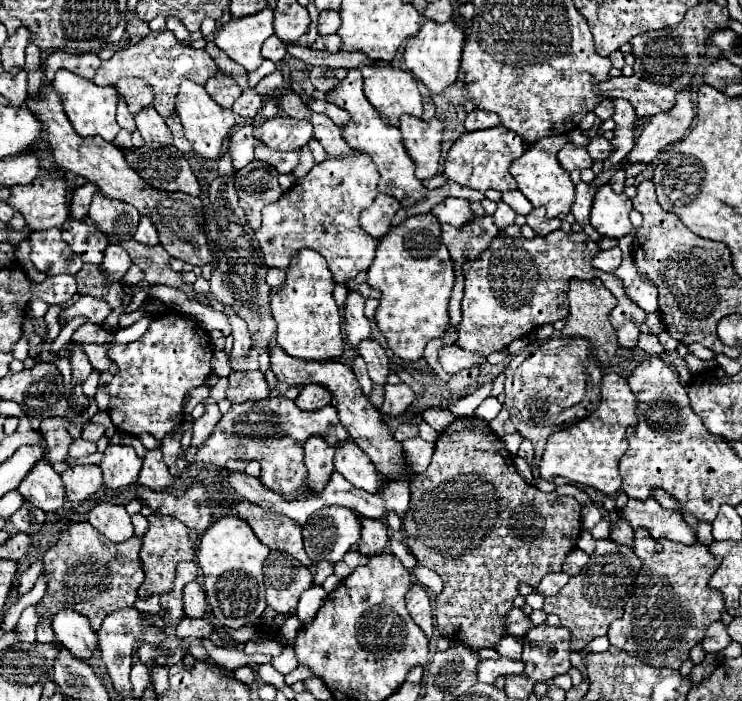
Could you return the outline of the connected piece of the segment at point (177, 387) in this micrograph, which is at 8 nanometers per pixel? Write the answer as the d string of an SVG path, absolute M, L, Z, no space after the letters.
M178 312L164 314L154 318L146 334L130 344L116 344L110 348L108 356L118 364L120 374L112 376L110 372L100 374L100 386L110 392L108 414L114 426L126 434L152 434L156 440L162 440L168 432L176 430L182 420L182 402L186 394L206 384L206 378L212 372L212 346L208 334L202 326Z

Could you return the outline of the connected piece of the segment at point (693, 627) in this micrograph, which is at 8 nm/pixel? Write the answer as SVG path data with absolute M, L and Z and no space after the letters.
M638 528L634 542L634 552L644 560L644 572L636 578L636 588L632 596L628 596L628 604L624 608L624 616L614 620L608 630L608 640L616 648L626 648L634 656L648 664L656 664L658 668L680 668L680 664L688 658L690 648L696 642L704 640L704 632L714 620L720 620L724 612L722 592L710 588L710 578L720 566L720 556L714 556L704 544L680 544L668 538L652 538L648 528Z

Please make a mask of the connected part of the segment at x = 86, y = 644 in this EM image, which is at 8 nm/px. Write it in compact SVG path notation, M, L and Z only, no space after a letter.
M72 608L60 610L52 620L52 628L56 640L76 658L90 658L98 646L96 632L92 632L90 620Z

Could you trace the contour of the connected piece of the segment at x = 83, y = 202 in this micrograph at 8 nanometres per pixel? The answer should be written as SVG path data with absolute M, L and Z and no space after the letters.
M88 182L88 184L80 186L80 188L76 188L76 192L72 194L72 200L70 200L70 216L72 216L74 220L86 218L86 214L88 214L88 204L92 202L92 196L94 196L96 192L98 192L98 188L96 188L92 182Z

